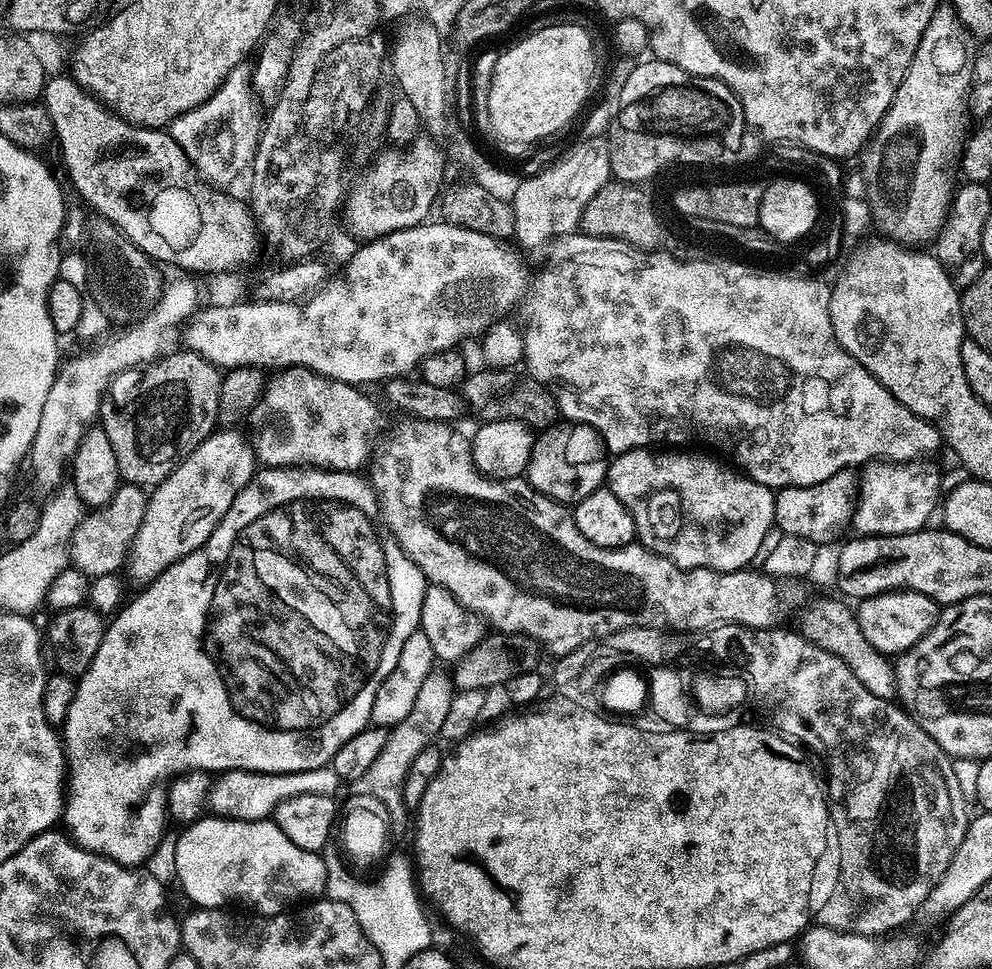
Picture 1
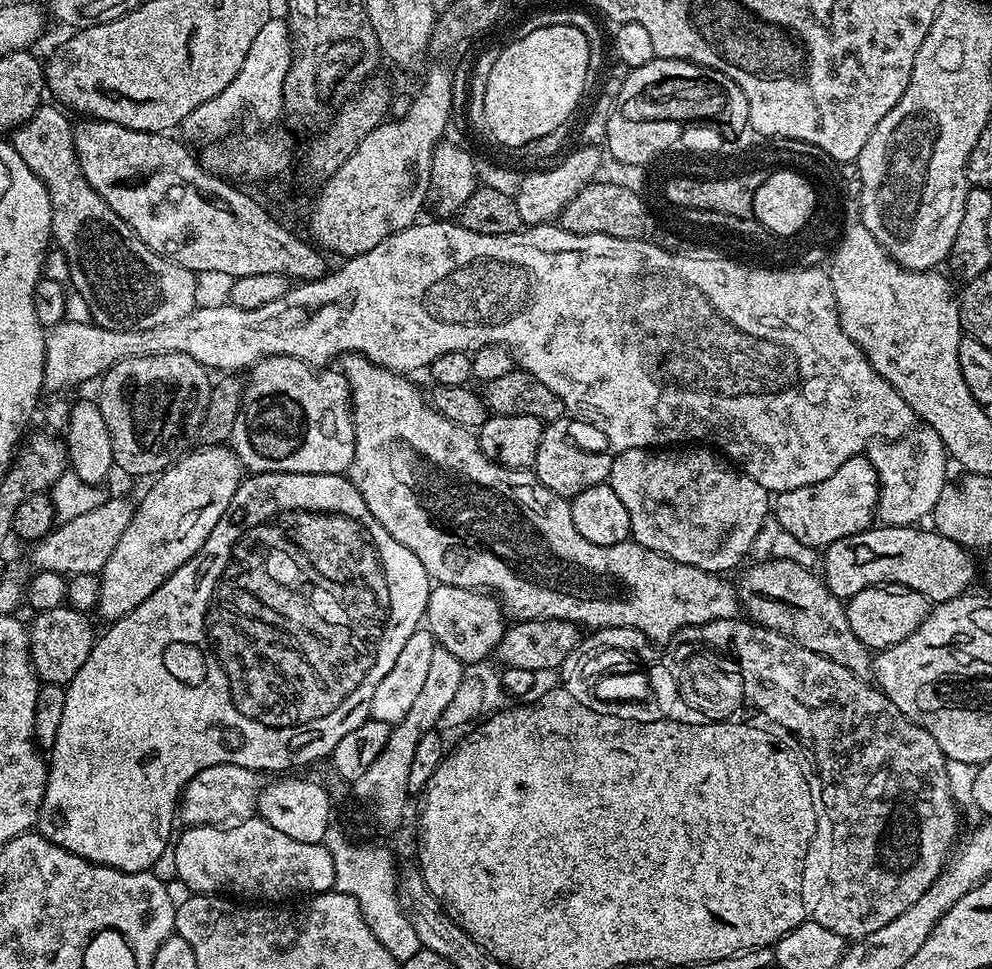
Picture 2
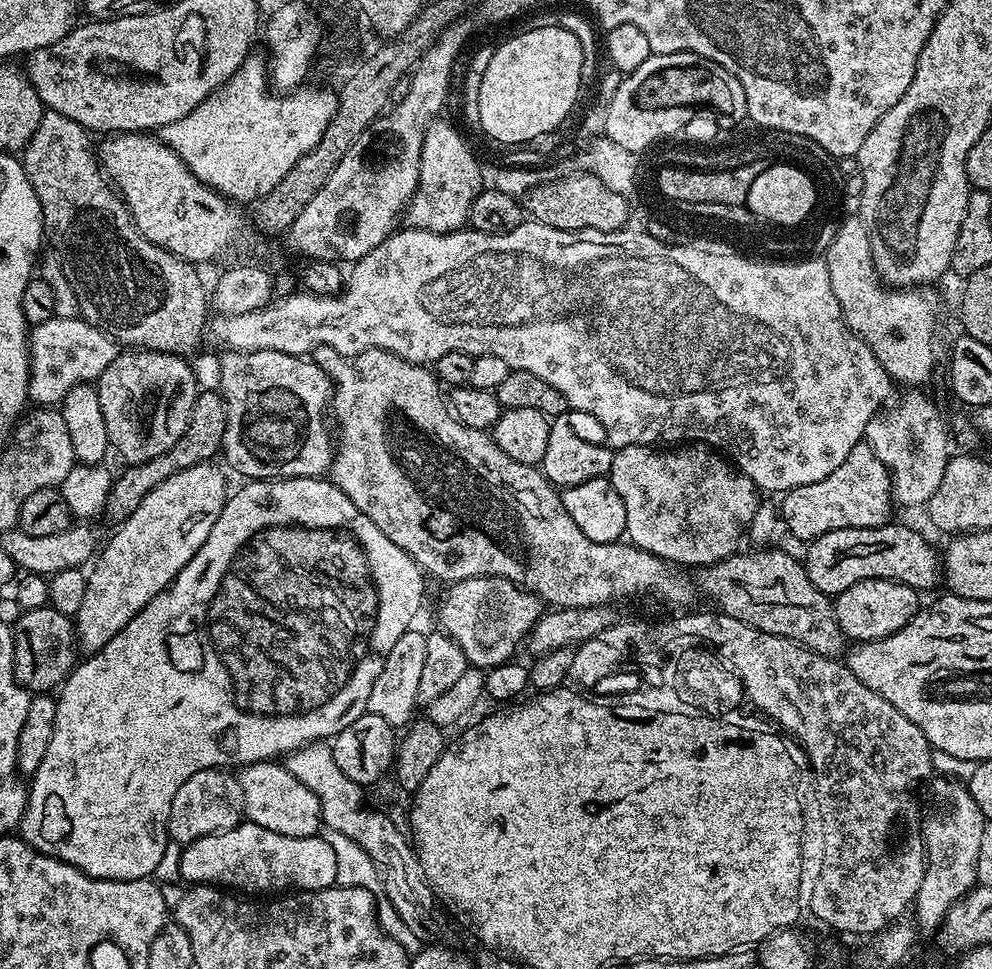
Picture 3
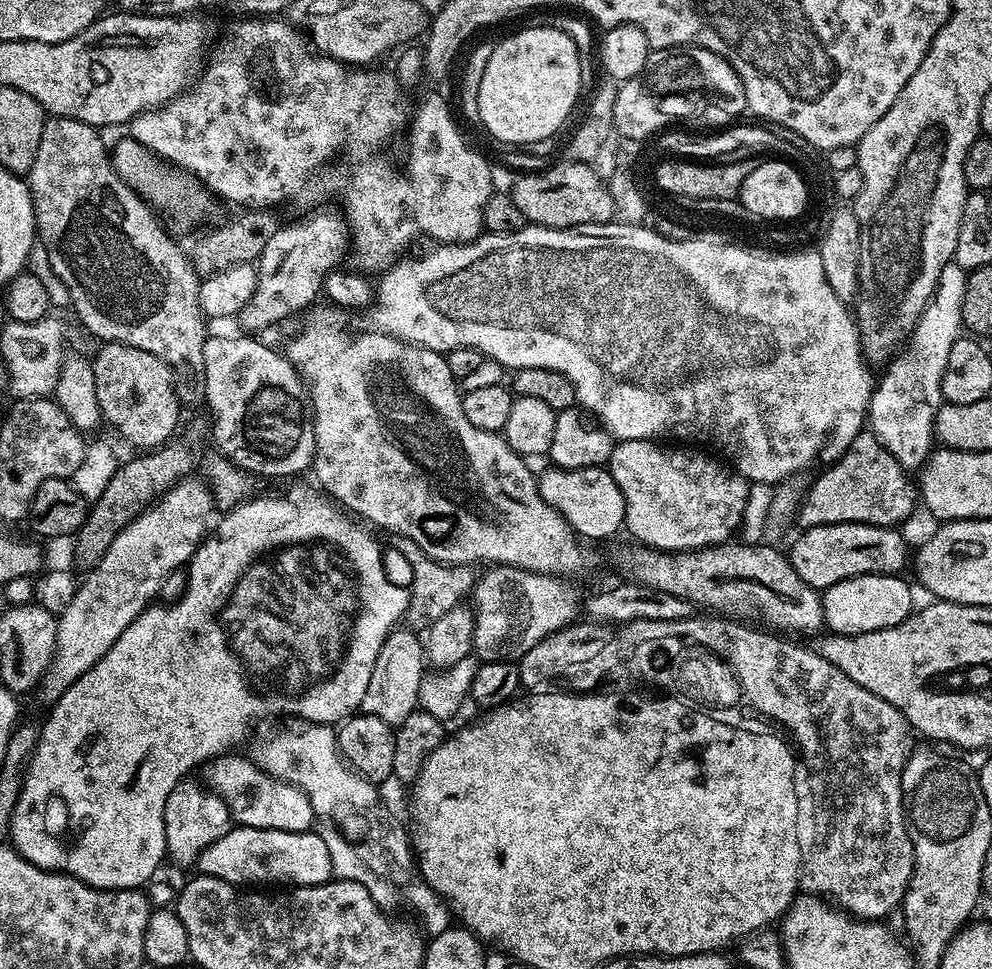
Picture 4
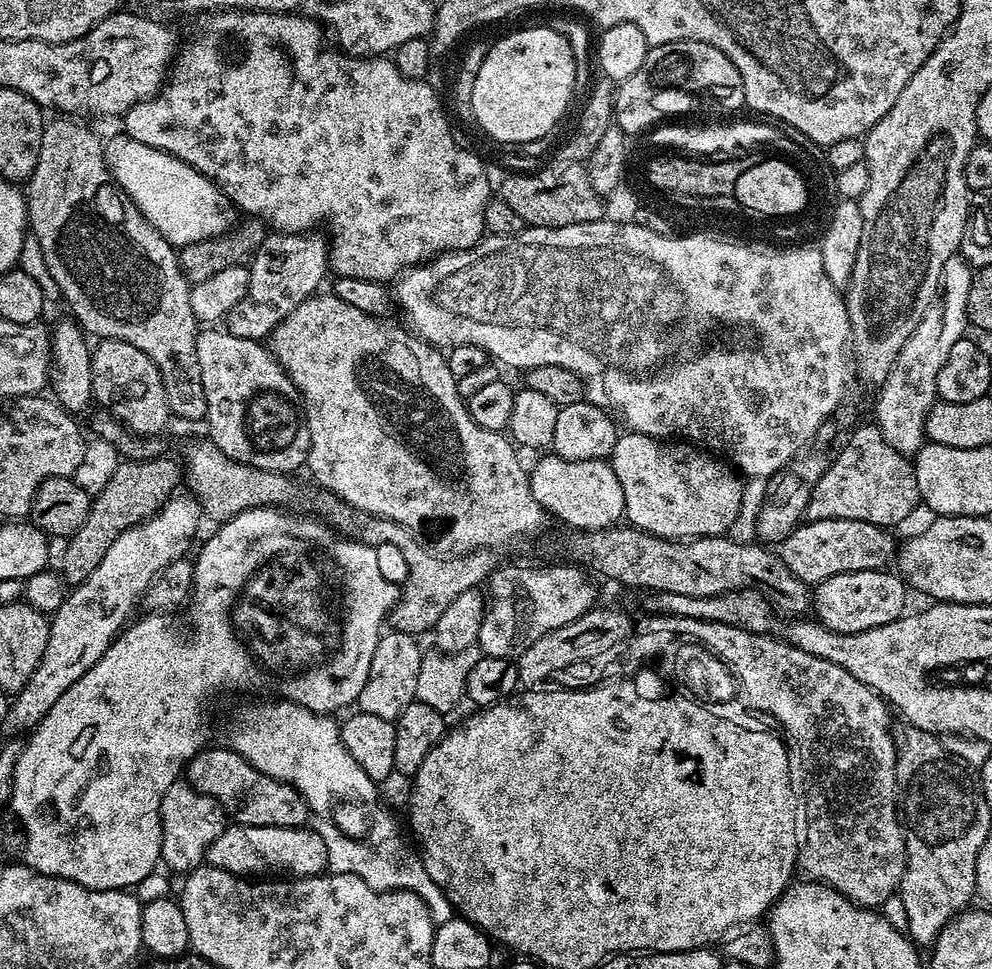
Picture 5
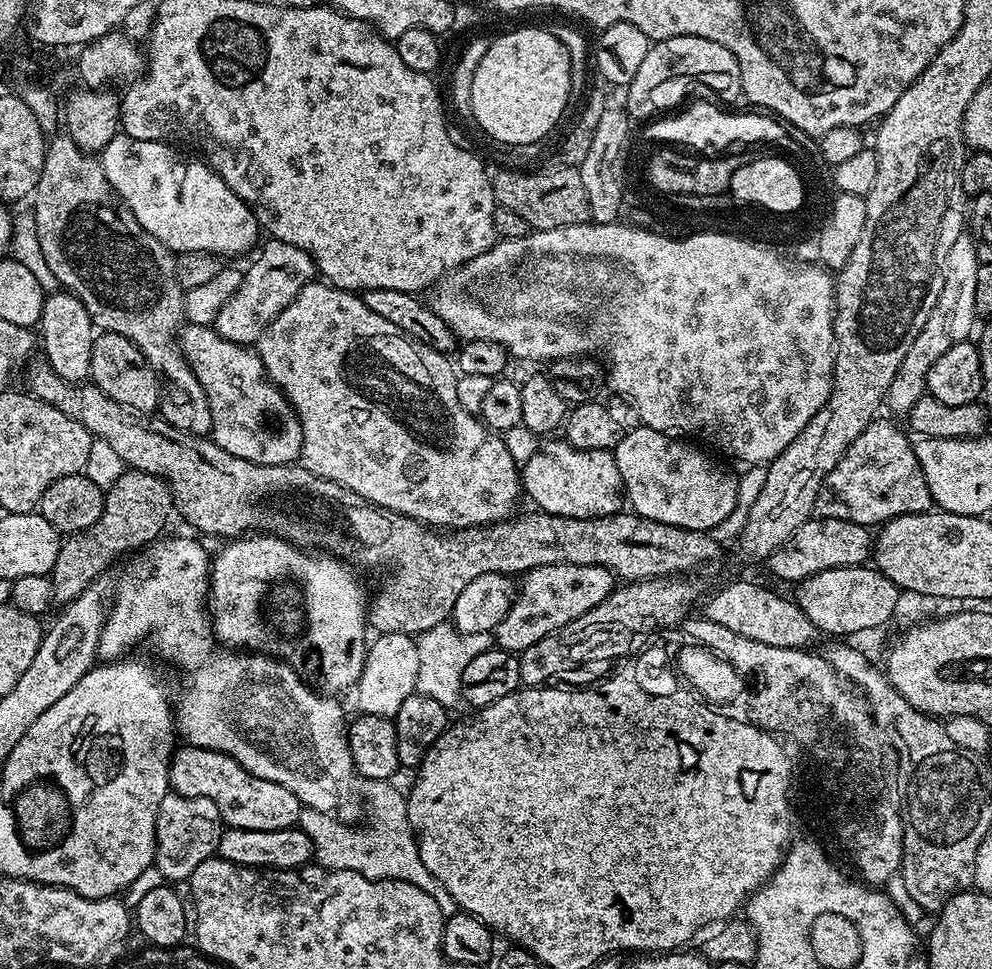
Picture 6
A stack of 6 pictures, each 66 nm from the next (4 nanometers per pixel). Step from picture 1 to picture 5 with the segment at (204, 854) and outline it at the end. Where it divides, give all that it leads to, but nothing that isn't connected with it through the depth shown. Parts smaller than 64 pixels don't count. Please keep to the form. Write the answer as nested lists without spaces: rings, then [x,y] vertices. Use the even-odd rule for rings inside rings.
[[[229,823],[224,832],[208,847],[207,863],[213,868],[221,868],[235,876],[264,878],[269,874],[279,874],[284,878],[318,876],[328,868],[326,842],[318,838],[315,827],[301,826],[250,826]]]

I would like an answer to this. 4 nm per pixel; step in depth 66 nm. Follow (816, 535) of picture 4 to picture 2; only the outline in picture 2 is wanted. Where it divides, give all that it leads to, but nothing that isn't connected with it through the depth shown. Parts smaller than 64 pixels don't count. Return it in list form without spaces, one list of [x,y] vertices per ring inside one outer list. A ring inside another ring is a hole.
[[[873,526],[865,532],[838,538],[838,542],[834,542],[822,552],[824,556],[822,579],[825,586],[837,598],[845,602],[854,594],[858,594],[858,590],[881,586],[909,588],[922,594],[933,605],[965,595],[971,589],[968,587],[976,580],[976,564],[972,561],[973,553],[963,548],[958,542],[946,538],[941,532],[925,528],[924,526]]]

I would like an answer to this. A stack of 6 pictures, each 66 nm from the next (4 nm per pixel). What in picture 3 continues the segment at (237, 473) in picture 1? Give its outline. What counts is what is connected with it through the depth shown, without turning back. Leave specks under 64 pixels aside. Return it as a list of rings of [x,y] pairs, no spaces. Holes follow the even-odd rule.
[[[205,462],[195,464],[186,470],[178,470],[170,474],[119,525],[120,528],[108,540],[108,545],[99,549],[94,563],[91,565],[92,572],[87,573],[88,585],[86,594],[82,596],[82,606],[77,610],[74,623],[76,626],[76,638],[81,649],[91,654],[99,652],[118,634],[128,623],[153,600],[159,592],[163,592],[176,575],[194,558],[194,554],[206,542],[206,538],[218,522],[218,518],[224,509],[224,503],[228,501],[230,487],[224,481],[223,467],[215,468],[215,463]]]

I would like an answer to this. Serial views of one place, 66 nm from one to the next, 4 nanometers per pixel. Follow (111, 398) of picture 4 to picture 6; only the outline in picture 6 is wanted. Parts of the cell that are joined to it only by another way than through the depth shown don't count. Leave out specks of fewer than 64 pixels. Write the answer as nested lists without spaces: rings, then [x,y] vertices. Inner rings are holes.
[[[100,332],[92,341],[90,354],[90,380],[114,402],[131,408],[137,414],[152,414],[160,402],[160,380],[146,362],[146,358],[124,336],[113,332]]]

